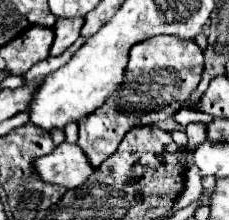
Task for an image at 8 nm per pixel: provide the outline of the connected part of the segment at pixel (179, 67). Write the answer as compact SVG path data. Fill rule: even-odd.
M156 36L144 42L138 42L130 50L130 62L126 66L126 78L118 92L98 108L86 116L86 120L78 122L80 138L78 146L90 158L92 166L100 166L108 156L114 154L124 134L134 126L152 126L154 122L172 118L184 102L190 98L192 90L198 86L204 70L204 54L196 46L196 42L184 42L174 36ZM170 70L172 78L138 78L144 72L160 72Z

